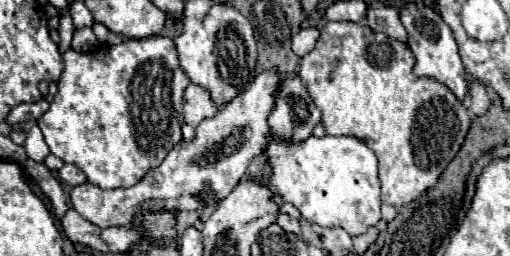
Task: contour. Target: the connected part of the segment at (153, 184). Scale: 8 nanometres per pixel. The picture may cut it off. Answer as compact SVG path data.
M276 71L260 73L254 83L232 99L218 115L204 119L192 141L180 141L166 159L150 169L144 179L128 189L100 189L92 183L82 183L72 189L72 207L98 227L130 225L142 213L152 211L196 211L198 207L218 205L240 183L250 161L260 155L268 135L268 115L274 107L272 95L278 87Z

